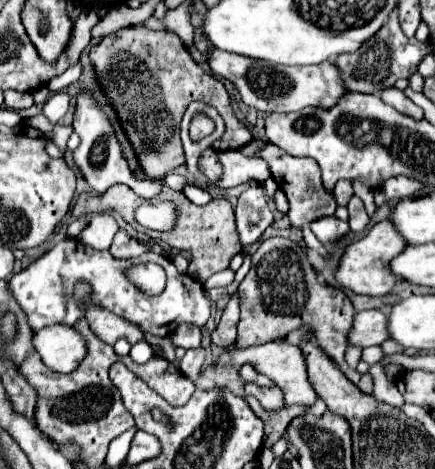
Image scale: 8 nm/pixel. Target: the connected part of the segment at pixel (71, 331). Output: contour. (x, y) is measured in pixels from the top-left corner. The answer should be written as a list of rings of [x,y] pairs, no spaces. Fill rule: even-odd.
[[[56,323],[34,335],[34,347],[42,361],[60,373],[72,373],[84,361],[88,343],[80,331],[70,325]]]

